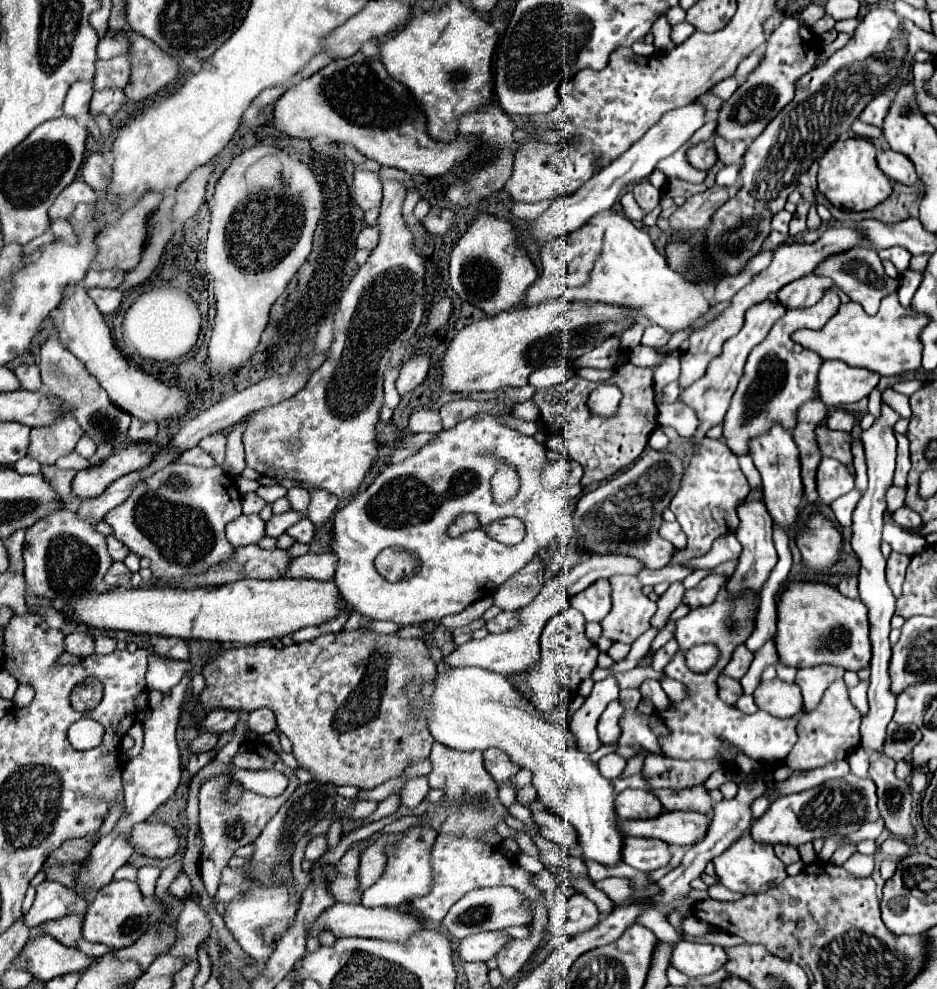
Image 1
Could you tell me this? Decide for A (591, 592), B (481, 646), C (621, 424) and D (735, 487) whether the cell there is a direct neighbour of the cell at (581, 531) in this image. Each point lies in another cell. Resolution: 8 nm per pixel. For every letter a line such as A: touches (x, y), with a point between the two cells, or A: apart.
A: apart
B: touches (619, 554)
C: touches (620, 471)
D: touches (678, 489)

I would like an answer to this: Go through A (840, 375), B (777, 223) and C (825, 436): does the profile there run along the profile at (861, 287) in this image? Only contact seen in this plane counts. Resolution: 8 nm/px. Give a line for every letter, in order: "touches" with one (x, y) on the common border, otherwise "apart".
A: apart
B: apart
C: apart

